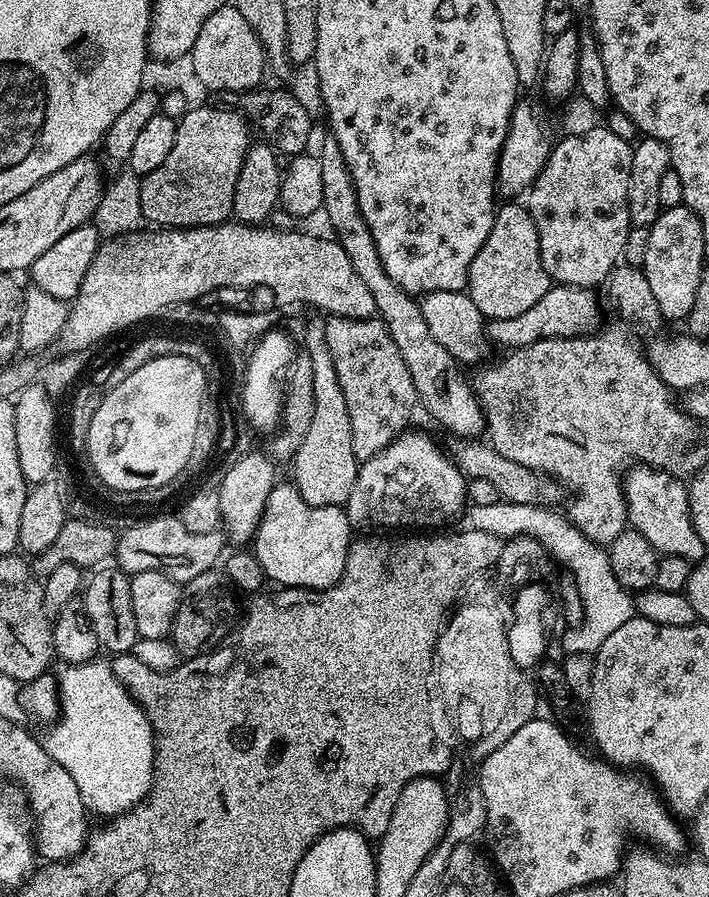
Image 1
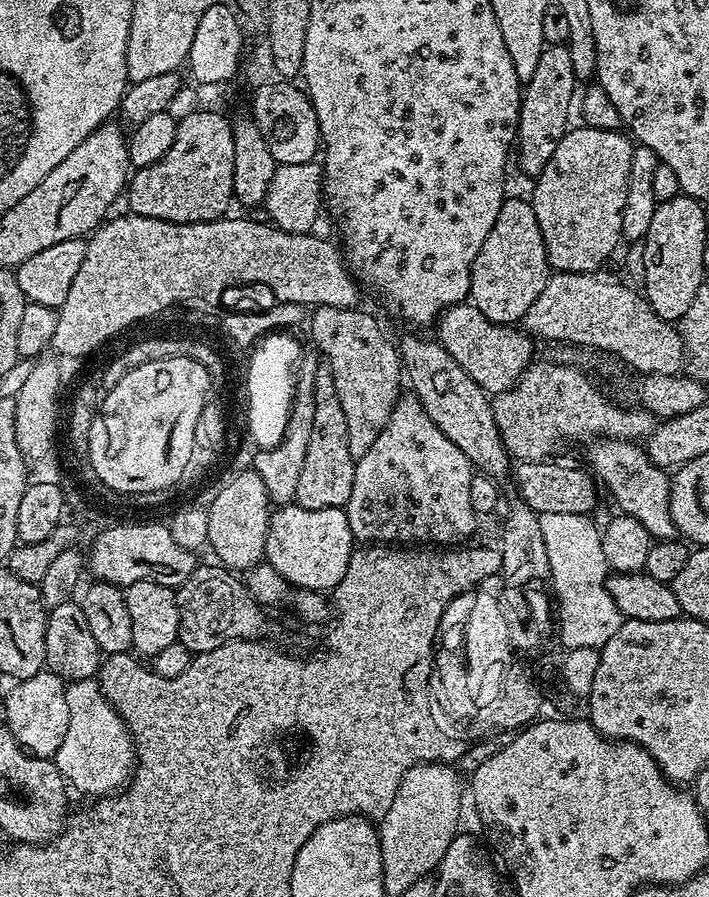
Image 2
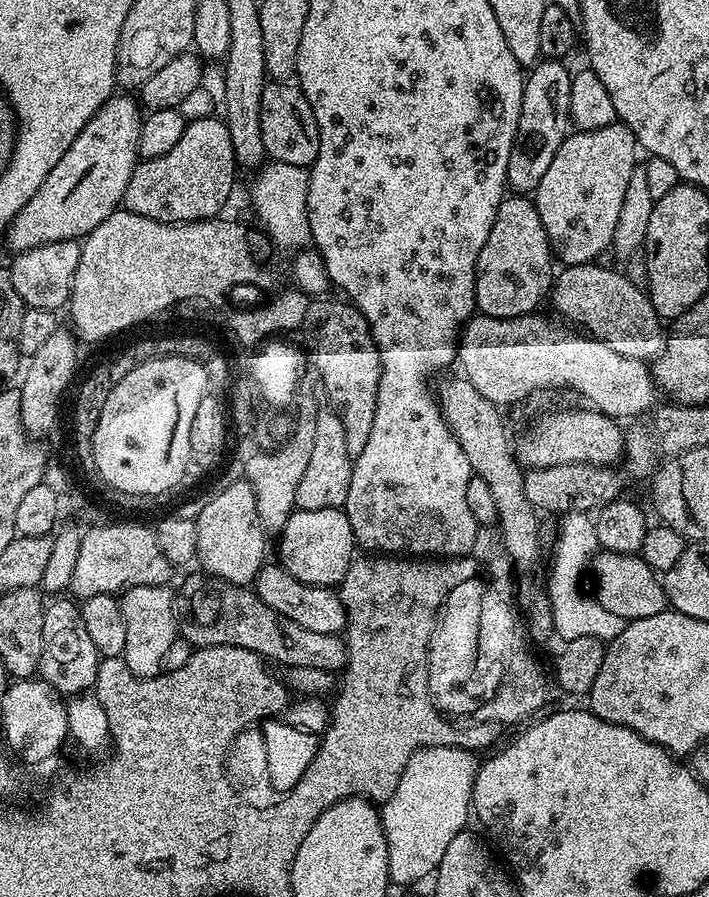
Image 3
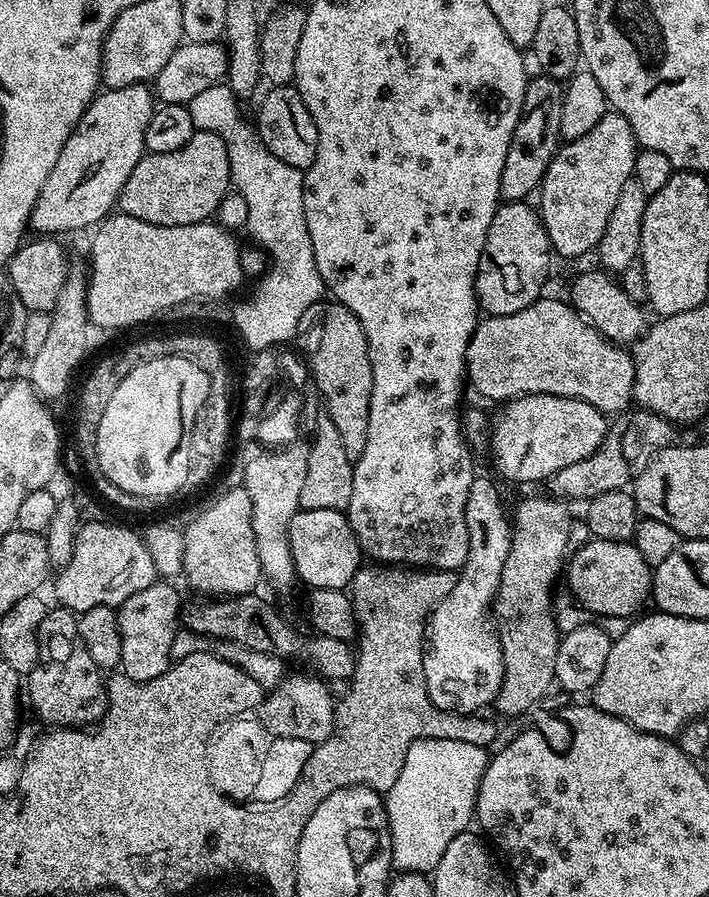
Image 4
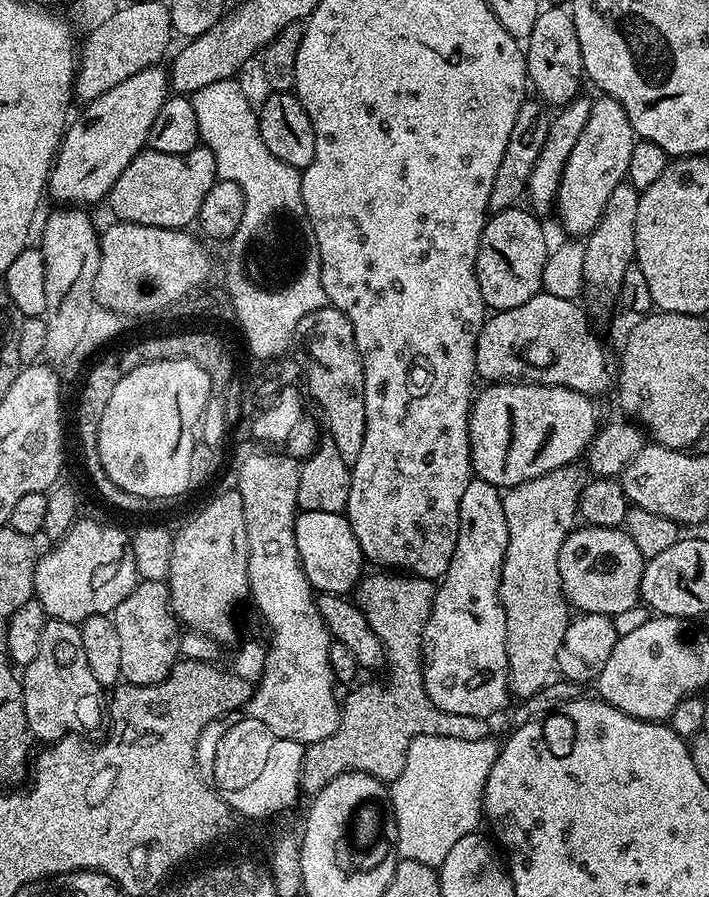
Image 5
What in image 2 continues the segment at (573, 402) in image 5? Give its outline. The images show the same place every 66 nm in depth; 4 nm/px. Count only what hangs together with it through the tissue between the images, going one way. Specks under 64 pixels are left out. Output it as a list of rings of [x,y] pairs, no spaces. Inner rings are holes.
[[[604,438],[597,444],[600,445],[592,452],[592,462],[600,471],[599,483],[604,483],[609,494],[616,499],[616,504],[620,507],[617,509],[623,515],[638,518],[638,522],[646,526],[653,541],[673,539],[677,535],[677,530],[670,514],[672,486],[669,473],[652,462],[639,443]]]

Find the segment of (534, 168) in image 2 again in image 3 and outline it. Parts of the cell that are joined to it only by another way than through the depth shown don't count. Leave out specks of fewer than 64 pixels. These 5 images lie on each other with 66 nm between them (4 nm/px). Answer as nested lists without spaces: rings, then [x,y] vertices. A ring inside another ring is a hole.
[[[541,59],[531,65],[522,90],[522,110],[518,118],[518,130],[514,146],[510,150],[510,162],[506,162],[507,187],[516,194],[535,193],[538,182],[546,174],[558,146],[570,134],[570,82],[572,72],[560,60]]]

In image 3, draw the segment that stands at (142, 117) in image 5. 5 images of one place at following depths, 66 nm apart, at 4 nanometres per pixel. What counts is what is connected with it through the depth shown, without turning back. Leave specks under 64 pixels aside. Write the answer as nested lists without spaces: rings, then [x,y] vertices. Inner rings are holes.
[[[113,94],[113,96],[101,106],[82,126],[82,134],[74,138],[70,150],[58,158],[58,166],[46,174],[46,182],[34,190],[34,198],[18,210],[18,214],[12,219],[12,225],[8,227],[6,239],[14,252],[21,252],[26,249],[34,249],[50,242],[62,242],[63,240],[79,241],[81,238],[94,231],[98,225],[108,217],[111,212],[121,207],[126,186],[130,182],[130,174],[138,163],[138,138],[140,137],[140,122],[142,119],[142,108],[135,99],[132,100],[128,94]]]

